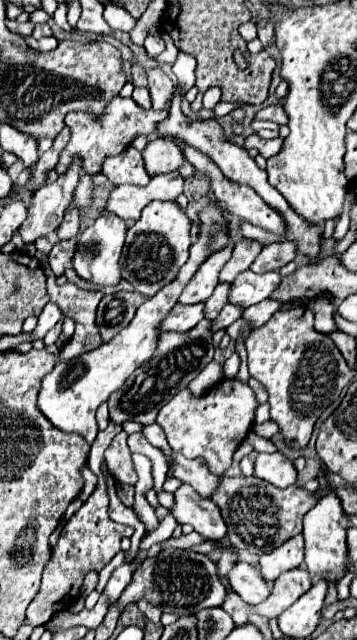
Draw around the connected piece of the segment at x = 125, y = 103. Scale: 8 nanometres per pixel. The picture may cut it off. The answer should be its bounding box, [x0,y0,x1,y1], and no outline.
[55,91,176,175]

